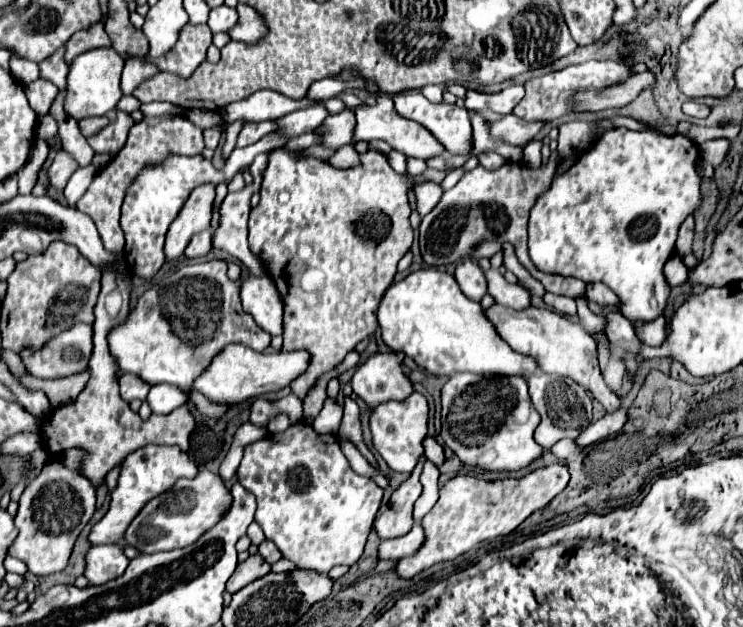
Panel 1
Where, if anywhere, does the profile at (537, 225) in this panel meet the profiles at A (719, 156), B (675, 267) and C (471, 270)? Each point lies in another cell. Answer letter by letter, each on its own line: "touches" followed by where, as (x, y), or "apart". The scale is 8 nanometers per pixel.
A: touches (700, 152)
B: touches (664, 272)
C: apart

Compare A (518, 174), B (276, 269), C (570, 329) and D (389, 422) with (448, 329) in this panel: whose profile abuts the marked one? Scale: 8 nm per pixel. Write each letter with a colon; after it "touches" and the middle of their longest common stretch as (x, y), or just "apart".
A: touches (434, 265)
B: touches (379, 304)
C: touches (508, 343)
D: apart

